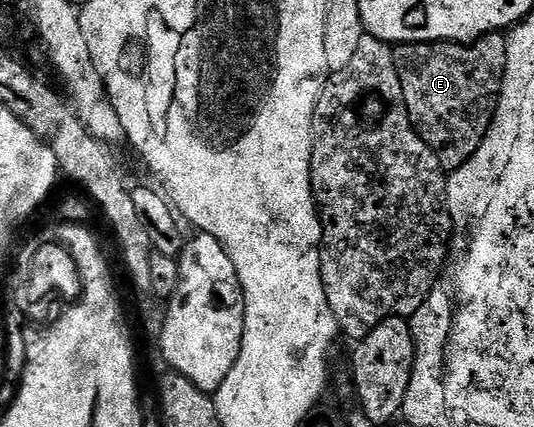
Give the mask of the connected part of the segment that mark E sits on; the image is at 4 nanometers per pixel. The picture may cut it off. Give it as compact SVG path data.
M488 32L469 42L396 44L393 49L410 125L436 154L443 169L464 166L494 121L508 54L506 36L502 32Z

